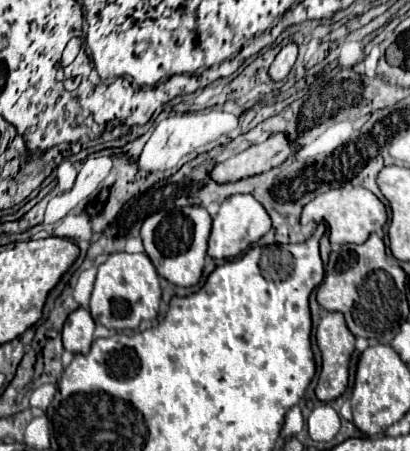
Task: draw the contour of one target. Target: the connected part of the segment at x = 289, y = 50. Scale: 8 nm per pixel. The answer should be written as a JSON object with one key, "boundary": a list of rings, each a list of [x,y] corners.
{"boundary":[[[296,43],[284,45],[282,51],[276,55],[274,63],[272,63],[270,69],[268,69],[270,79],[272,79],[272,81],[282,81],[282,79],[290,73],[290,69],[292,69],[292,65],[294,65],[294,61],[296,61],[296,55],[298,55],[298,45],[296,45]]]}

